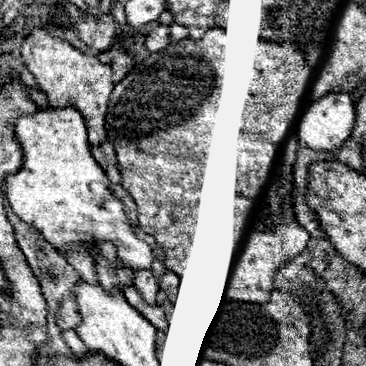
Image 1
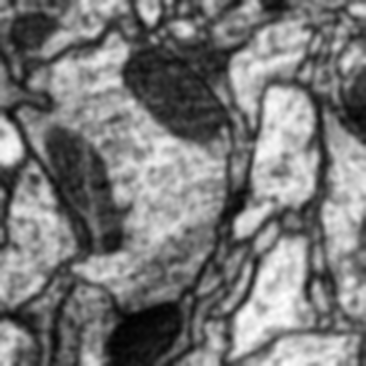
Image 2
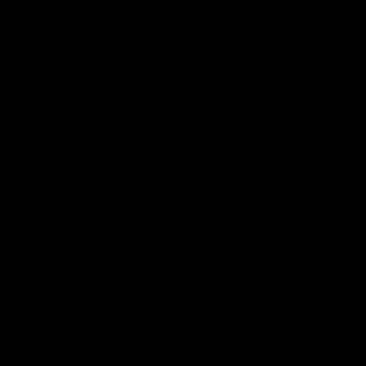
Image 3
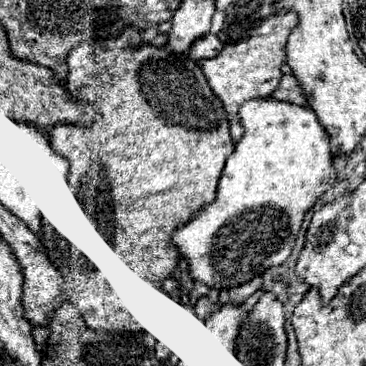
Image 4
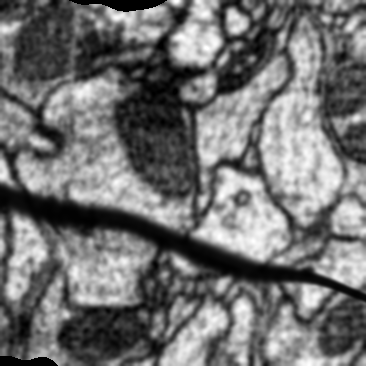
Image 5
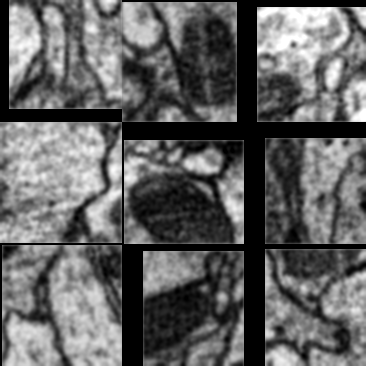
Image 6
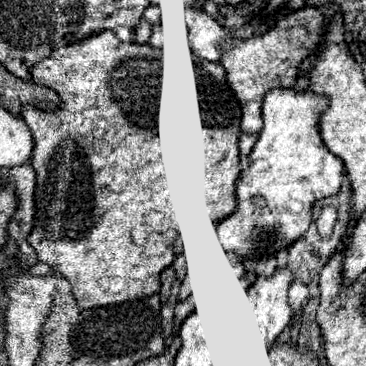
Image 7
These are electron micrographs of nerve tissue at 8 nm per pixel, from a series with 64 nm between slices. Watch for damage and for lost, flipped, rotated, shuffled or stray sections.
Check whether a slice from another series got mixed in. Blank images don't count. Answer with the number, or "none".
none

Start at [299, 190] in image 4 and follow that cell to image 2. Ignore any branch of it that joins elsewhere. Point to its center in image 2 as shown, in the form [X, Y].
[282, 176]

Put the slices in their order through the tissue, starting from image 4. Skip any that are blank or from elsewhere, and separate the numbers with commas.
4, 5, 6, 7, 1, 2

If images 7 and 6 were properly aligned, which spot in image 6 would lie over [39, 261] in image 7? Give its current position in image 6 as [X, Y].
[193, 115]

